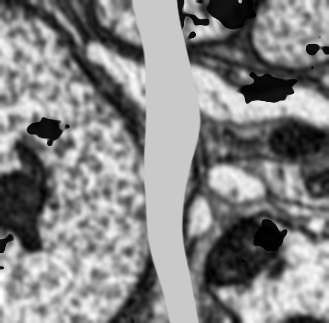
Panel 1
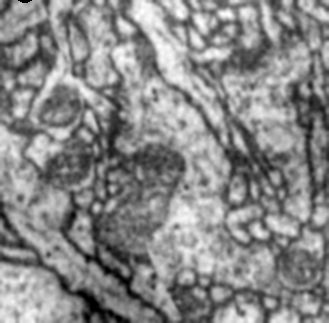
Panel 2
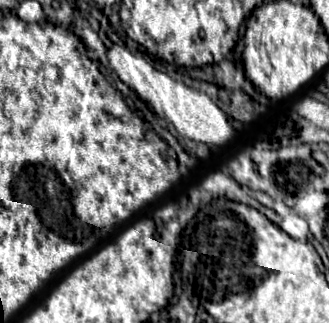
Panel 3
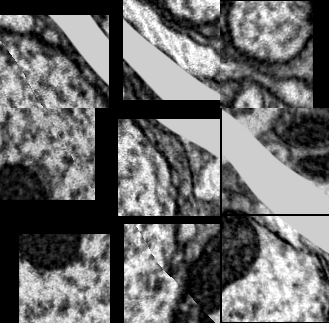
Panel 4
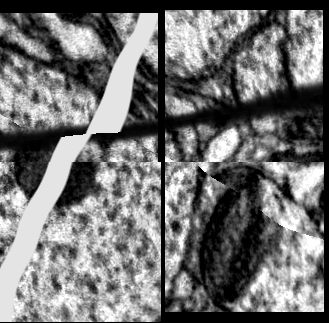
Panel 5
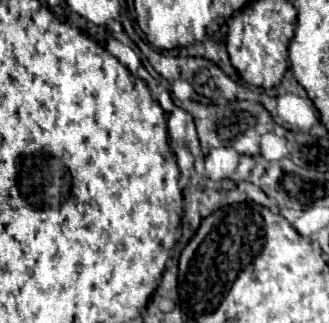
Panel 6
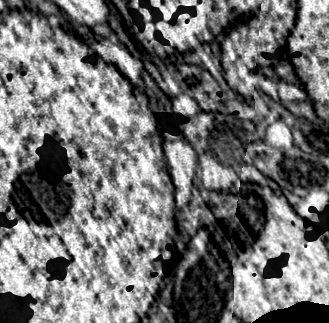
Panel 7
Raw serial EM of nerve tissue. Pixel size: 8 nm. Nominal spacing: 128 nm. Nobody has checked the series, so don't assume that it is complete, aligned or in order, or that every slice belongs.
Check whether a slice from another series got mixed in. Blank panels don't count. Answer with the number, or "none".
2

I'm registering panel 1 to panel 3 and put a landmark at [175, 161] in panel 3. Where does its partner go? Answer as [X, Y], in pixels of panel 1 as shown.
[137, 129]

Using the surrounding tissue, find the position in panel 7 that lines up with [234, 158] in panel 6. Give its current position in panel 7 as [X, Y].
[233, 175]

